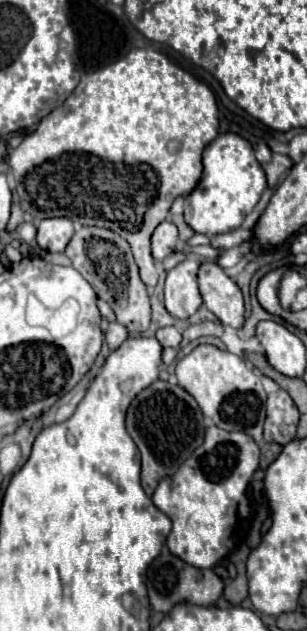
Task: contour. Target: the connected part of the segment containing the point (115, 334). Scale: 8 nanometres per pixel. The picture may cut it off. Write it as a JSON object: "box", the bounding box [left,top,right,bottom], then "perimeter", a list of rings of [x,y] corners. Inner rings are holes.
{"box":[105,323,129,351],"perimeter":[[[111,323],[109,329],[105,331],[105,339],[107,339],[111,351],[115,351],[115,349],[117,349],[117,347],[127,339],[127,337],[129,337],[129,333],[127,333],[125,329],[119,329],[117,323]]]}

